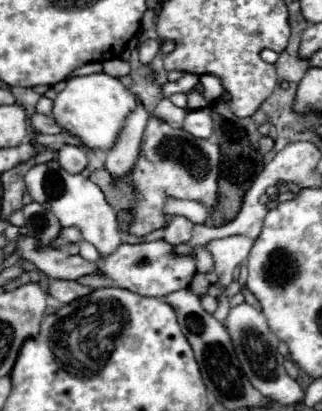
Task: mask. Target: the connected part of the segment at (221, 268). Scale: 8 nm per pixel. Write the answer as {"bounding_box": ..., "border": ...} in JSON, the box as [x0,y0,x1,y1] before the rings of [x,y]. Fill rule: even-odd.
{"bounding_box":[207,236,253,290],"border":[[[229,236],[211,240],[211,244],[207,244],[207,252],[211,252],[215,260],[213,272],[217,274],[217,288],[225,290],[233,282],[233,270],[247,258],[251,246],[253,240],[247,236]]]}

